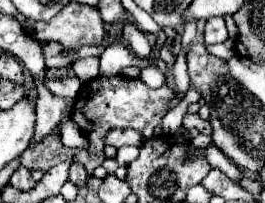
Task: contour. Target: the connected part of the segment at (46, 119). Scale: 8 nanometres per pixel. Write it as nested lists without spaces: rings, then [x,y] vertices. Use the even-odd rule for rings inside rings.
[[[34,75],[34,83],[38,91],[38,101],[36,101],[36,133],[34,133],[32,143],[38,143],[48,135],[48,131],[52,131],[52,127],[60,123],[64,107],[66,107],[66,99],[52,95],[46,89],[44,81],[36,75]]]

